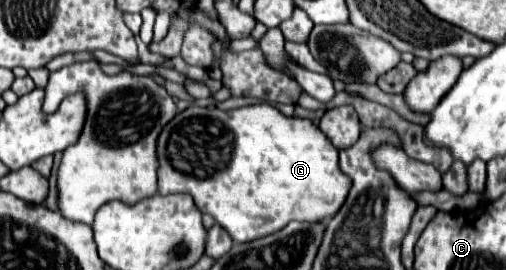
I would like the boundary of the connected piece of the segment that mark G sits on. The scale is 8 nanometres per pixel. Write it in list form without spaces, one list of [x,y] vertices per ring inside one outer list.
[[[255,104],[255,106],[245,106],[245,108],[237,108],[237,110],[229,110],[223,112],[219,108],[199,108],[199,106],[191,106],[183,112],[179,112],[161,132],[159,140],[157,140],[157,158],[159,158],[159,194],[179,194],[179,192],[189,192],[197,204],[197,208],[201,212],[207,212],[215,218],[217,224],[221,224],[229,236],[233,238],[233,242],[251,242],[257,238],[263,238],[267,234],[275,234],[279,232],[283,226],[287,226],[289,222],[297,220],[297,222],[325,222],[329,218],[333,218],[339,208],[343,206],[349,188],[351,188],[351,178],[347,178],[347,174],[341,172],[339,168],[339,150],[331,144],[331,140],[319,130],[319,126],[315,126],[311,120],[307,118],[287,118],[285,114],[281,114],[275,106],[271,104]]]

